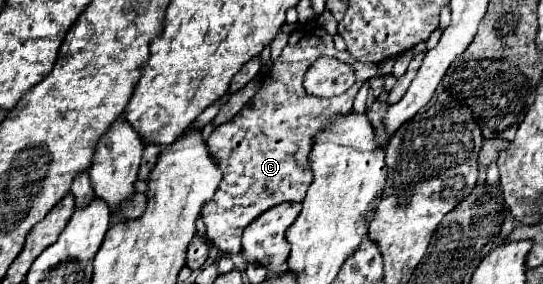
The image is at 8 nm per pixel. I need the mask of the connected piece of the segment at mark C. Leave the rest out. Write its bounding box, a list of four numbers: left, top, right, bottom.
[201,32,377,254]

